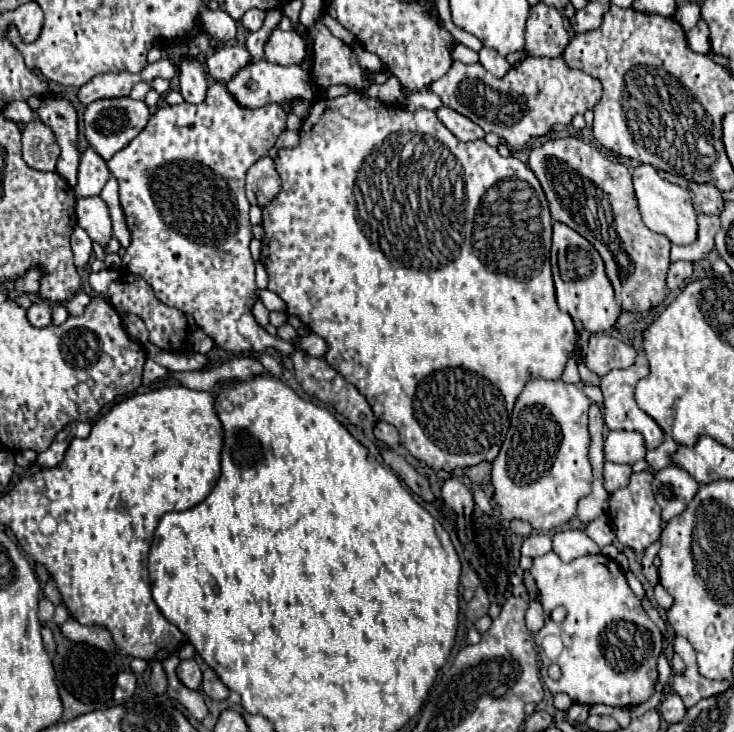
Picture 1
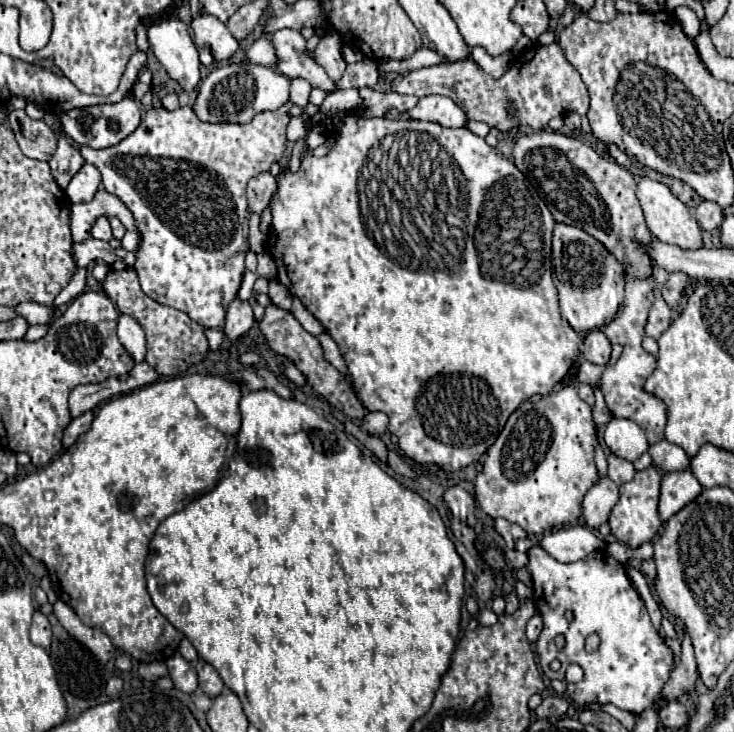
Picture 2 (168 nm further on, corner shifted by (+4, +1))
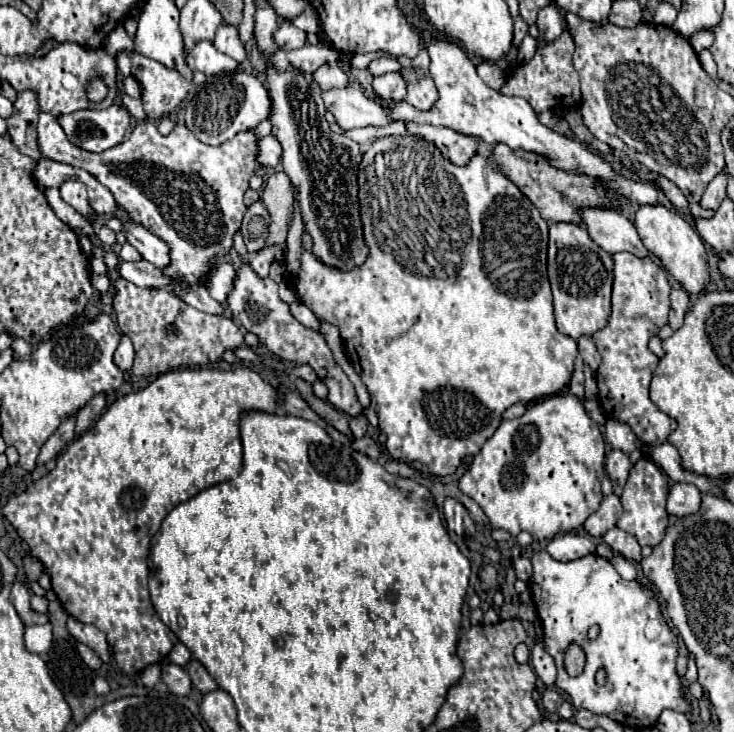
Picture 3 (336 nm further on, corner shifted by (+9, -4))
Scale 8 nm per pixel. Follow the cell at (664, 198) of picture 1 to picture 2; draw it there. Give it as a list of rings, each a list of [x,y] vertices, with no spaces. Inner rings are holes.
[[[642,177],[640,183],[638,183],[638,199],[640,199],[642,211],[644,211],[646,225],[656,239],[660,239],[664,243],[678,245],[680,249],[700,249],[700,247],[704,247],[702,245],[702,231],[700,231],[698,221],[694,219],[692,211],[678,197],[674,197],[672,191],[666,185],[652,181],[648,177]]]

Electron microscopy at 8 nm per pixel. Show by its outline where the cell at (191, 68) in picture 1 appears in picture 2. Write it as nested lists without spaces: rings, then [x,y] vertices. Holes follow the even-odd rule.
[[[166,15],[150,23],[146,37],[152,53],[168,75],[176,79],[186,93],[194,91],[200,83],[200,61],[188,25],[174,15]]]

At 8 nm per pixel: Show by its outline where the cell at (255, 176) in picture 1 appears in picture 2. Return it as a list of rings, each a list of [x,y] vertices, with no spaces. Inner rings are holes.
[[[262,173],[248,183],[248,203],[252,213],[262,213],[276,191],[276,179],[270,173]]]

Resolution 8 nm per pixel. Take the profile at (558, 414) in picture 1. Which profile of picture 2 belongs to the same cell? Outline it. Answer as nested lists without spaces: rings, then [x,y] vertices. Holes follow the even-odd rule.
[[[564,385],[558,393],[546,395],[538,403],[524,401],[508,419],[494,445],[486,451],[482,471],[474,481],[474,495],[480,509],[490,517],[502,517],[518,523],[528,535],[542,535],[564,523],[576,523],[582,515],[582,499],[590,487],[600,479],[594,451],[598,445],[596,427],[592,421],[592,407],[578,397],[576,387]]]

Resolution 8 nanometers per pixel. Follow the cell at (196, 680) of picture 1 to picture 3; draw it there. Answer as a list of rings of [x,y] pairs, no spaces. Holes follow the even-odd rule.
[[[167,662],[161,668],[161,678],[167,684],[169,692],[175,694],[175,696],[187,696],[193,689],[192,682],[189,680],[189,674],[185,672],[183,666]]]

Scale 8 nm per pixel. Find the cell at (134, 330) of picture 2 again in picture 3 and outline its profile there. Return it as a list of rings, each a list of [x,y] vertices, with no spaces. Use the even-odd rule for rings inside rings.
[[[121,336],[121,342],[119,342],[119,346],[117,346],[117,350],[115,350],[115,356],[113,356],[113,360],[115,360],[115,364],[121,368],[121,370],[131,370],[131,366],[133,366],[133,358],[135,358],[135,352],[133,352],[133,342],[129,340],[129,336]]]

